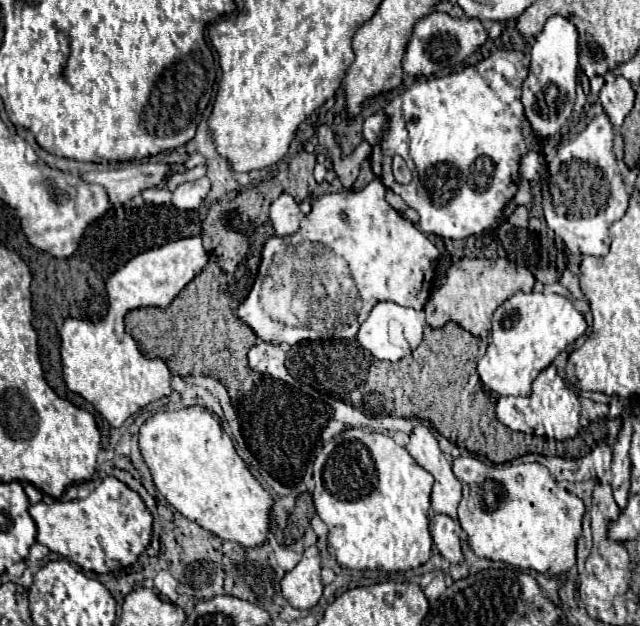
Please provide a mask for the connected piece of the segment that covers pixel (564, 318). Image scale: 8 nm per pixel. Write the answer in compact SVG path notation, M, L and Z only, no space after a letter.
M515 293L493 315L493 329L487 353L479 359L477 373L491 391L499 395L523 395L531 393L531 383L553 363L553 359L587 329L583 313L573 303L555 293Z

